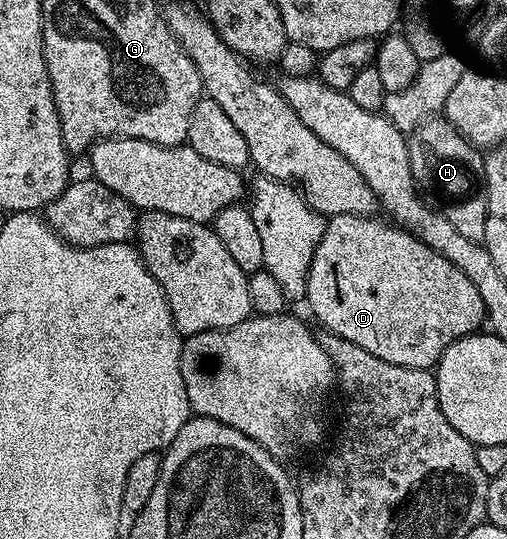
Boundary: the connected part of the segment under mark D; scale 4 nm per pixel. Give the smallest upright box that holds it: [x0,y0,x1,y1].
[305,215,487,369]

